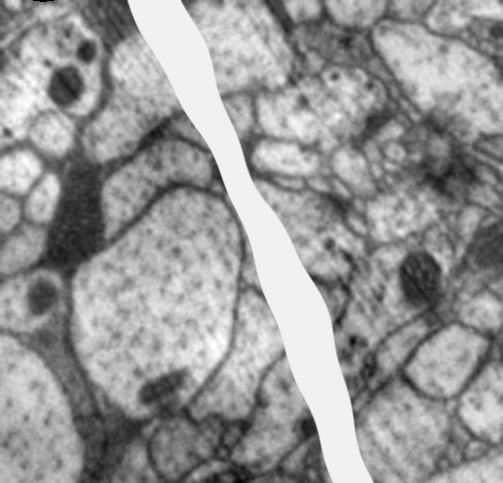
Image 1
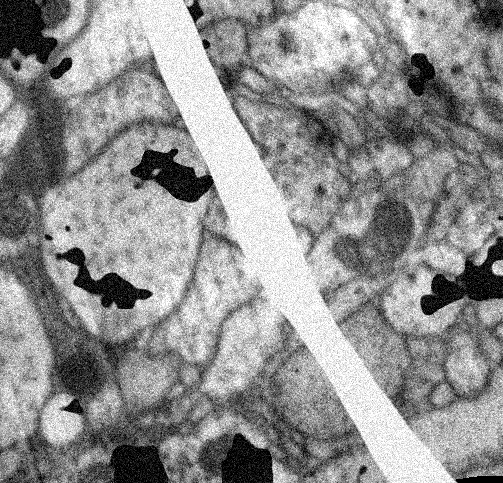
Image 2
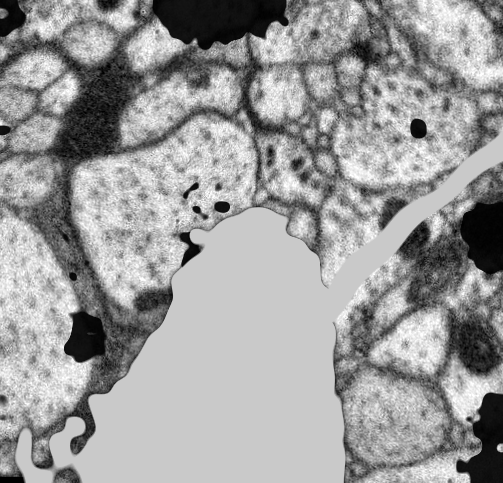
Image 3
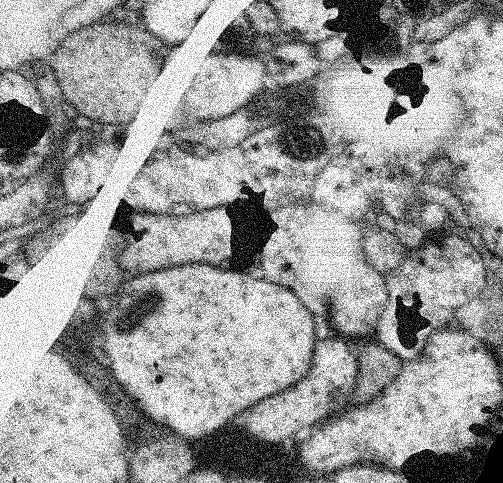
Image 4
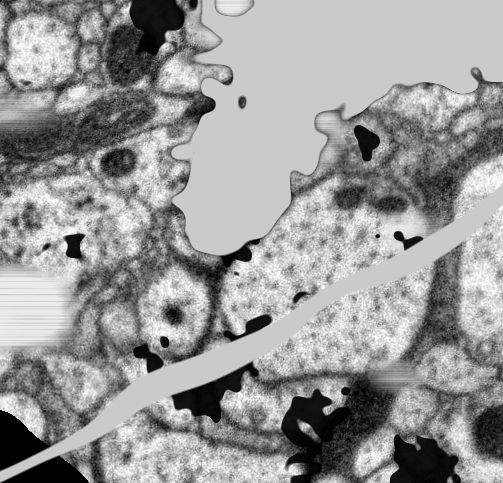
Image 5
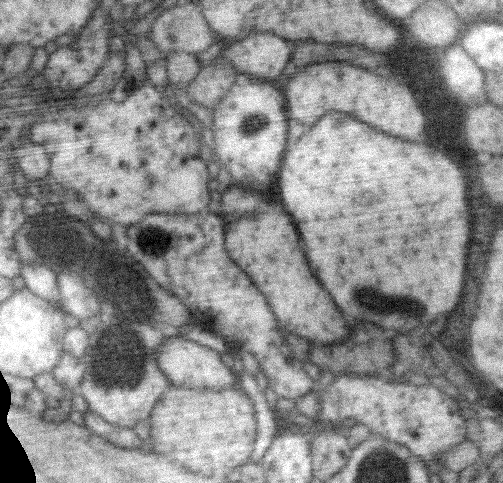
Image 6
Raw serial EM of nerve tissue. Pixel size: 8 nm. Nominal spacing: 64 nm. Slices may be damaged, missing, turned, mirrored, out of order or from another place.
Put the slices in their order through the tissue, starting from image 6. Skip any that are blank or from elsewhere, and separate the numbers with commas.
6, 5, 3, 4, 1, 2

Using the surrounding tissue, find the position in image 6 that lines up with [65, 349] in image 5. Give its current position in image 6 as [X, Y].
[165, 54]

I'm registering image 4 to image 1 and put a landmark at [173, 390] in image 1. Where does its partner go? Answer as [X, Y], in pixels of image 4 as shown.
[138, 303]

